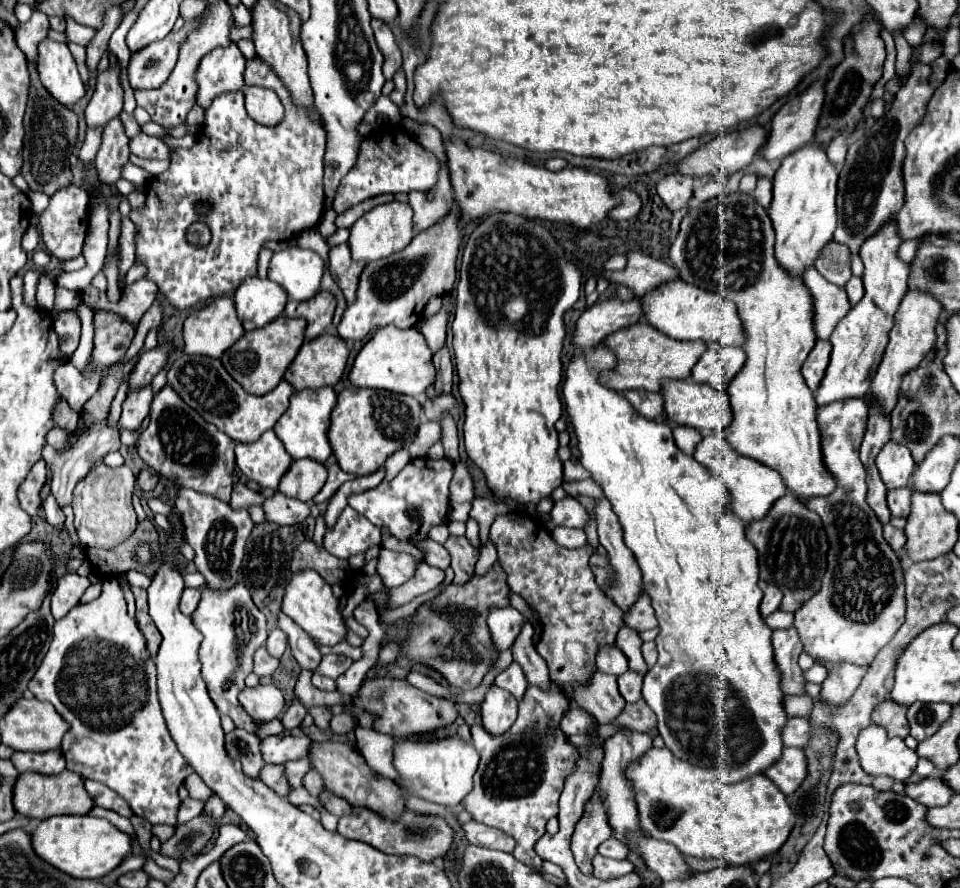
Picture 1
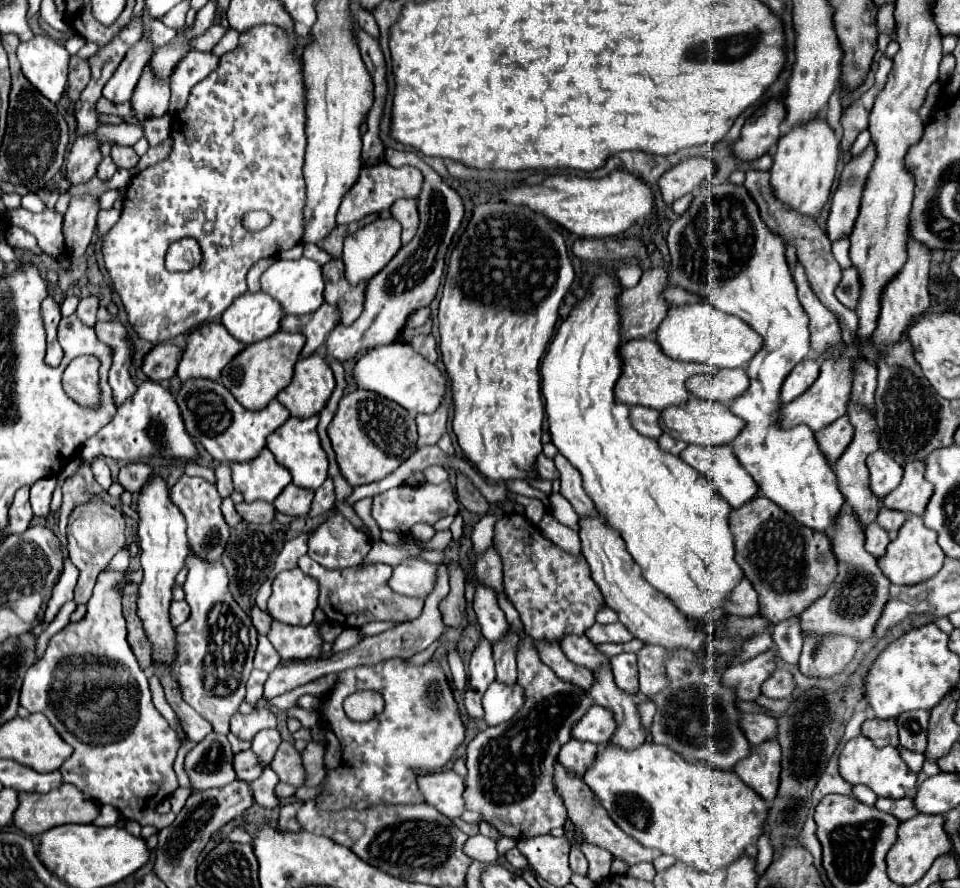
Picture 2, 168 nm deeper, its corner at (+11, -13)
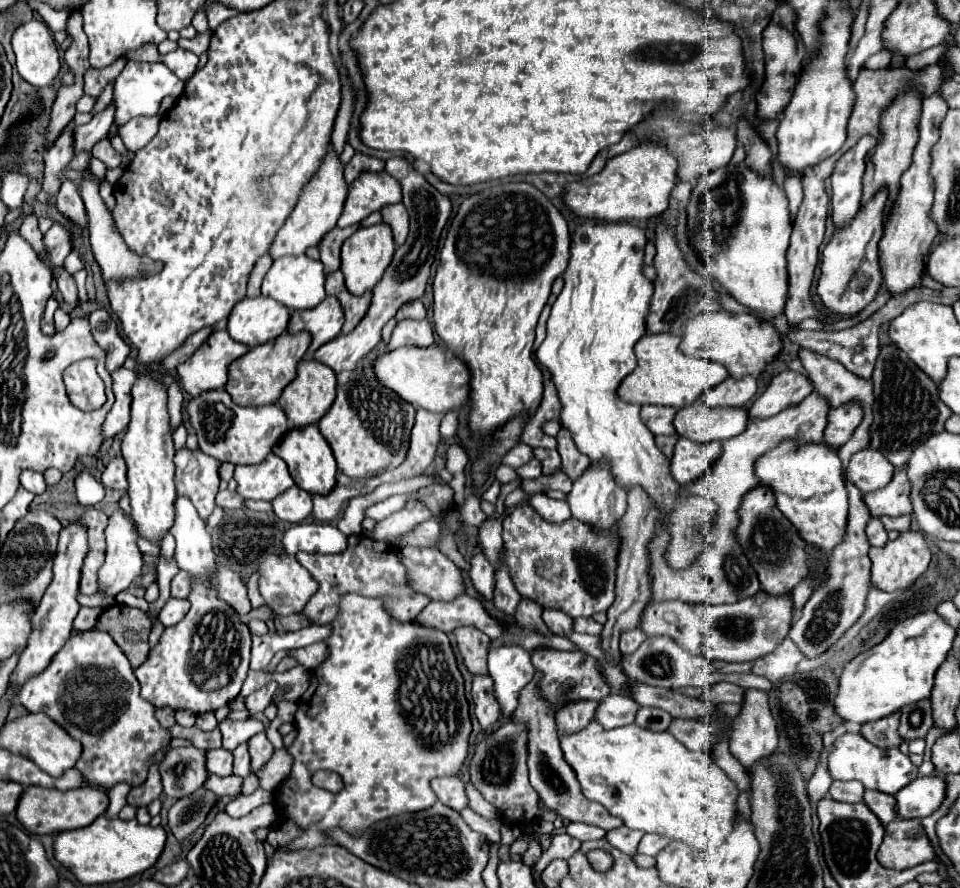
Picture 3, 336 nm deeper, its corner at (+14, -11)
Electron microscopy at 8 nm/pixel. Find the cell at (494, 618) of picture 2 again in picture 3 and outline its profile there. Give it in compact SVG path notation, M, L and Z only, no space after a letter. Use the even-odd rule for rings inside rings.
M478 552L472 560L470 560L470 578L472 578L472 584L474 588L486 598L486 600L492 600L490 594L494 590L494 568L492 564L488 562L486 554L484 552Z

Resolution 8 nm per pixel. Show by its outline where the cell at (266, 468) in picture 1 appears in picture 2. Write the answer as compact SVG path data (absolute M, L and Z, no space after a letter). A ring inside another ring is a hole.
M263 448L259 456L249 462L233 462L229 466L235 490L245 496L245 502L273 502L291 482L289 472L275 462L271 450L267 448Z

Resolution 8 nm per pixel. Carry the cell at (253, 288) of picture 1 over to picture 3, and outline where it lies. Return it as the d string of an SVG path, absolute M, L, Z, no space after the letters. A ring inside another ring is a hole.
M244 298L228 318L228 332L246 346L266 344L286 332L290 310L272 298Z

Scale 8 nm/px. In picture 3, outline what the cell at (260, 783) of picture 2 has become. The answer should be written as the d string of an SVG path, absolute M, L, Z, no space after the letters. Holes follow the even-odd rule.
M210 774L204 780L204 784L202 784L204 790L210 790L210 792L214 792L218 796L230 796L230 798L234 798L234 796L240 794L240 786L242 786L242 778L214 776L214 774Z

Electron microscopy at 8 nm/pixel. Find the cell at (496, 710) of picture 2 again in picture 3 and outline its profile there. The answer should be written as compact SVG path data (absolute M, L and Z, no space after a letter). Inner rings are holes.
M516 644L490 648L488 670L494 680L496 698L502 702L502 714L504 718L510 718L518 708L518 690L534 676L530 652Z

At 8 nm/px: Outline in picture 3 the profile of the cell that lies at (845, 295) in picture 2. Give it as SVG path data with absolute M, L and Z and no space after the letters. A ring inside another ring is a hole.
M880 188L872 200L862 204L856 212L856 216L842 228L838 228L832 236L832 240L824 246L822 252L822 274L818 278L816 294L822 302L822 306L828 312L840 314L840 316L854 316L860 310L864 310L878 294L882 286L882 268L880 268L880 256L878 256L878 242L882 238L884 228L884 206L888 200L888 190Z

